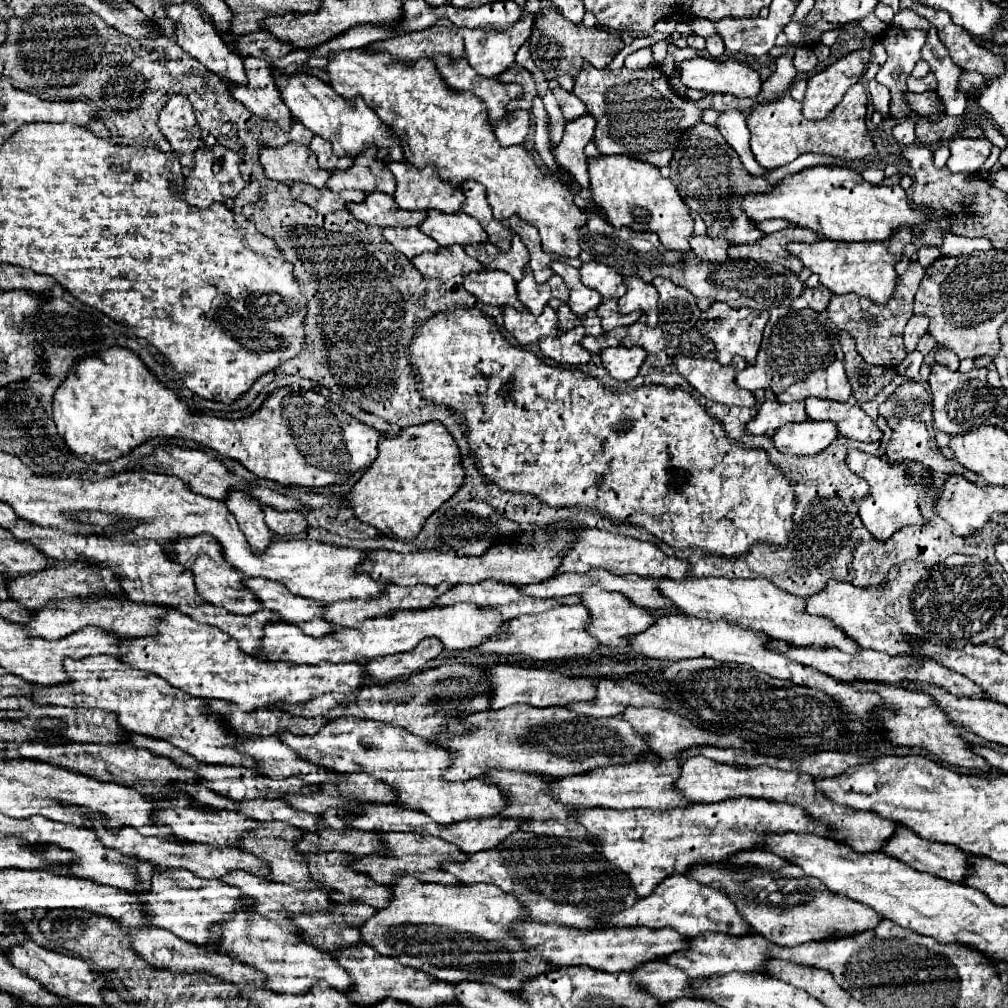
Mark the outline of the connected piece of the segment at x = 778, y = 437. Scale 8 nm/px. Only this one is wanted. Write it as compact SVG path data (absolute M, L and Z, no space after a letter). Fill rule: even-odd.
M805 420L799 424L783 426L781 430L775 432L773 440L777 450L781 450L783 454L807 456L827 450L837 440L837 436L839 436L837 424Z

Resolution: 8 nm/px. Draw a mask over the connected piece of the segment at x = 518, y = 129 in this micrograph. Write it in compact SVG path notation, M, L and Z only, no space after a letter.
M515 110L509 116L505 116L497 126L495 126L495 136L501 146L513 146L513 144L523 144L527 134L529 134L529 112L525 110Z

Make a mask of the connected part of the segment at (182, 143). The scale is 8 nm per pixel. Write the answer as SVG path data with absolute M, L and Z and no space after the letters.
M173 94L167 100L167 104L159 112L159 130L169 140L175 154L179 150L185 152L187 156L191 154L191 162L193 162L193 152L199 148L199 140L201 140L201 128L185 96Z

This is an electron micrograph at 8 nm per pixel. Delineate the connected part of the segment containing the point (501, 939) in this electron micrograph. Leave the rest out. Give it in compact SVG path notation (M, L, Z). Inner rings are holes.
M403 874L389 884L391 902L359 926L361 938L375 952L391 956L405 966L431 974L443 982L479 980L517 992L521 978L551 970L539 958L529 958L509 928L525 920L521 904L493 884L431 884Z

